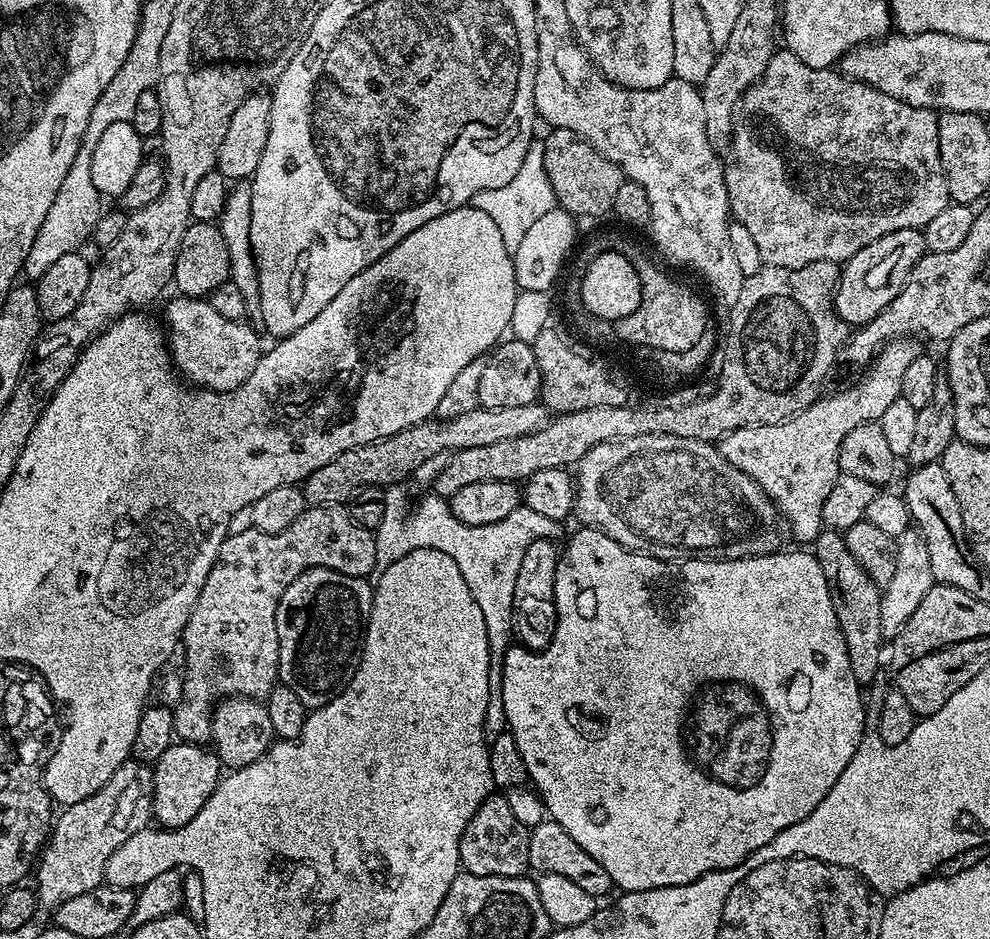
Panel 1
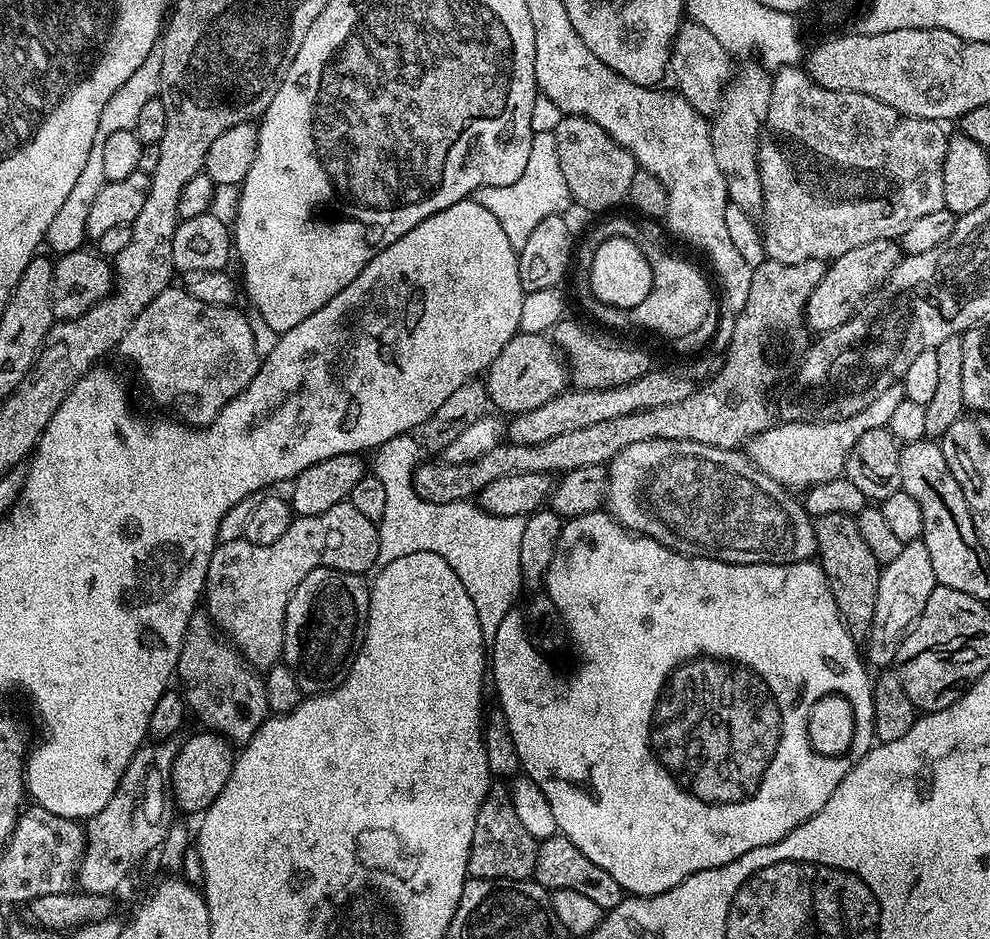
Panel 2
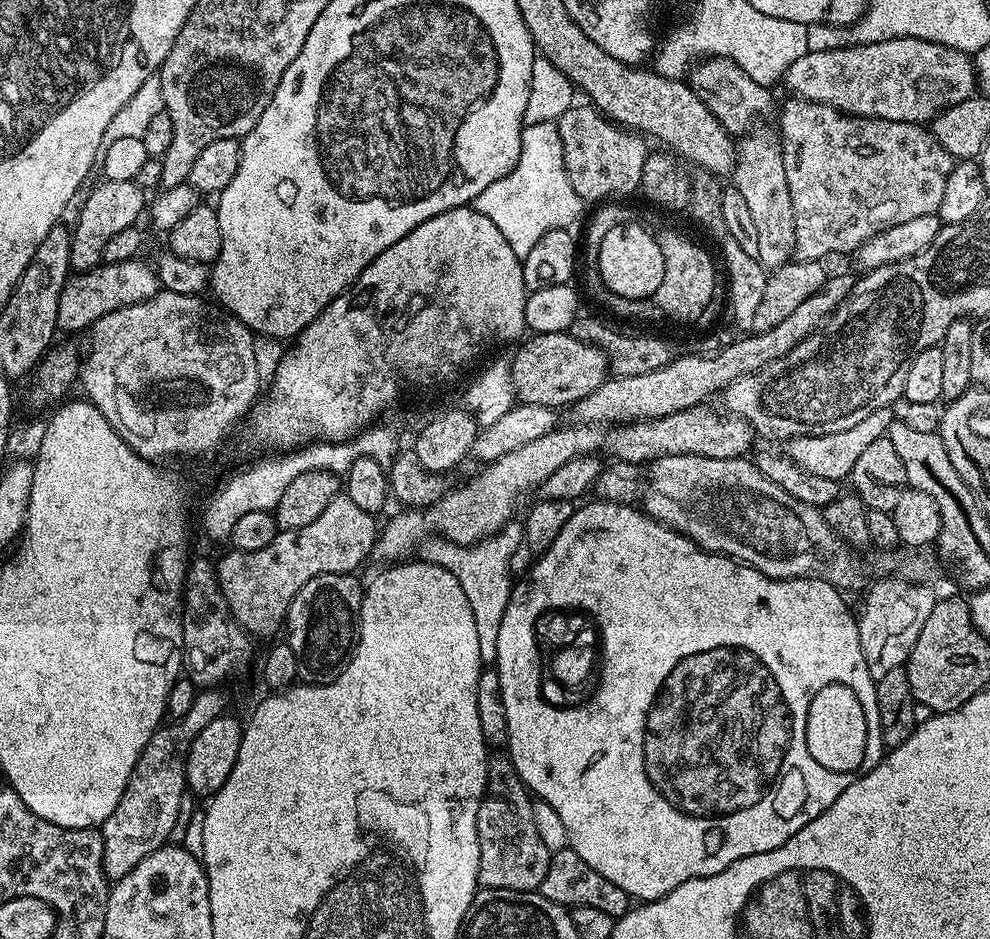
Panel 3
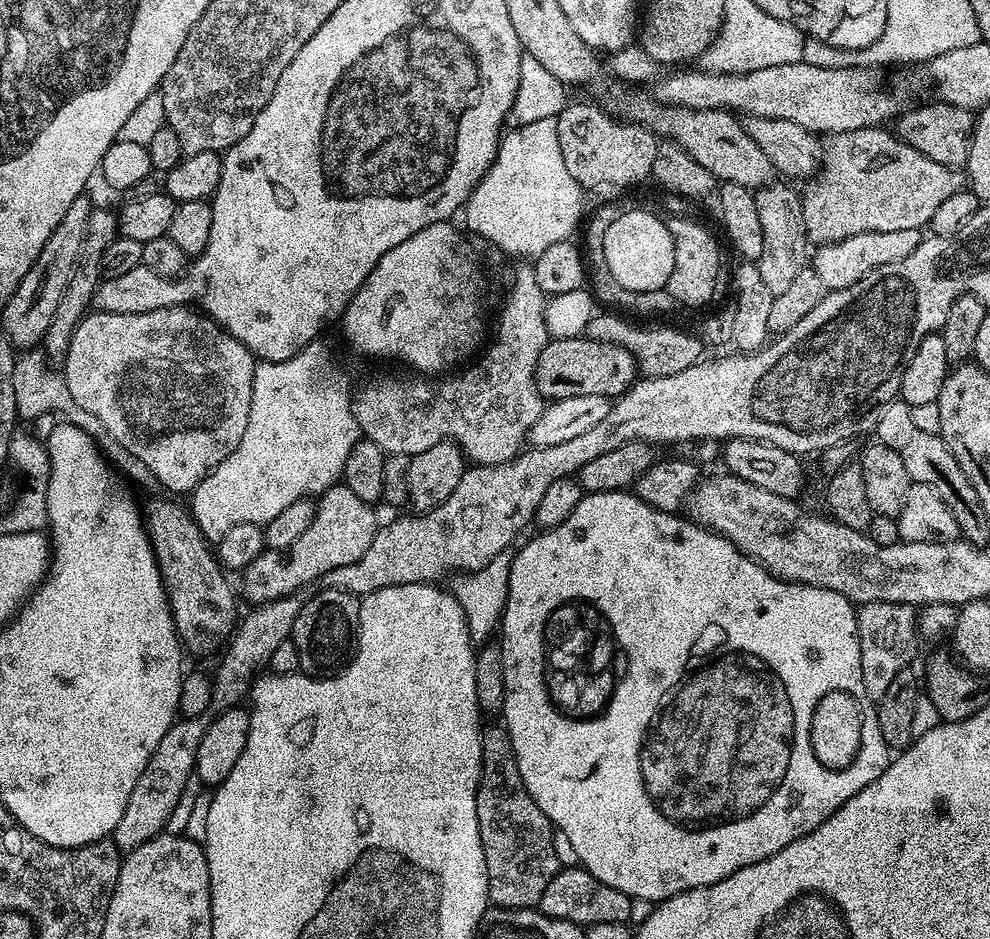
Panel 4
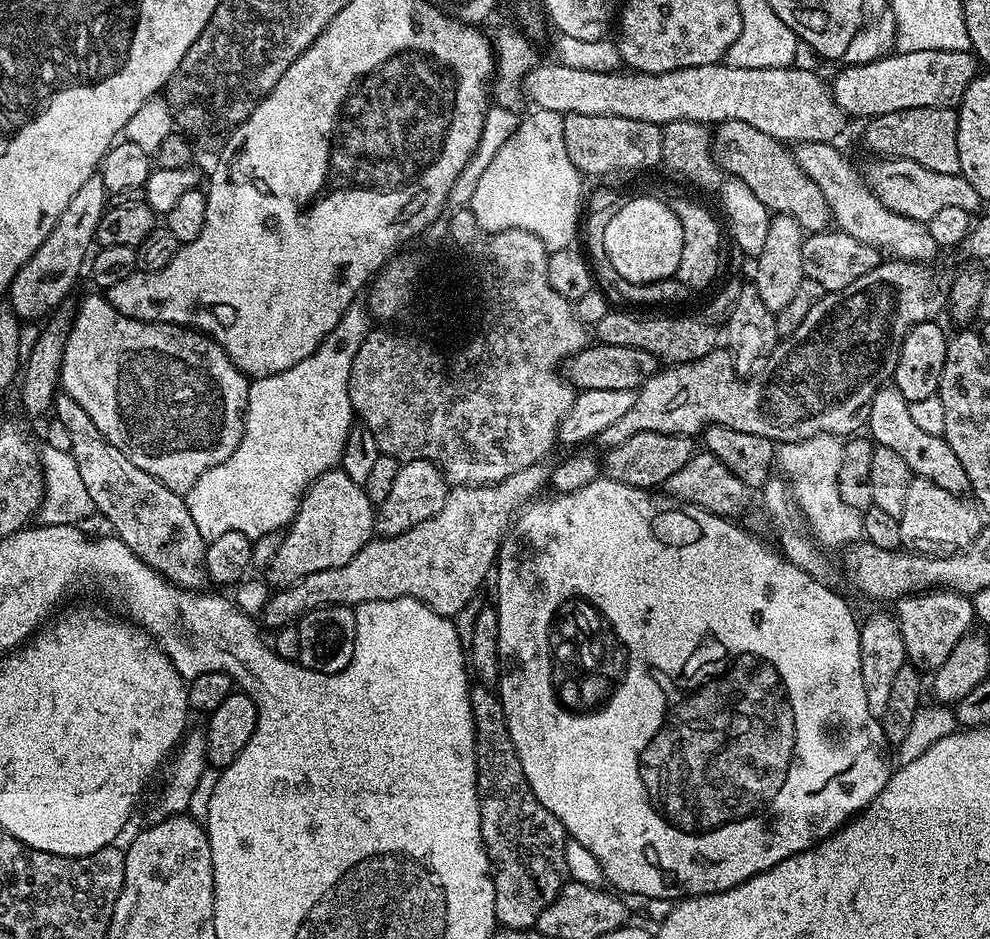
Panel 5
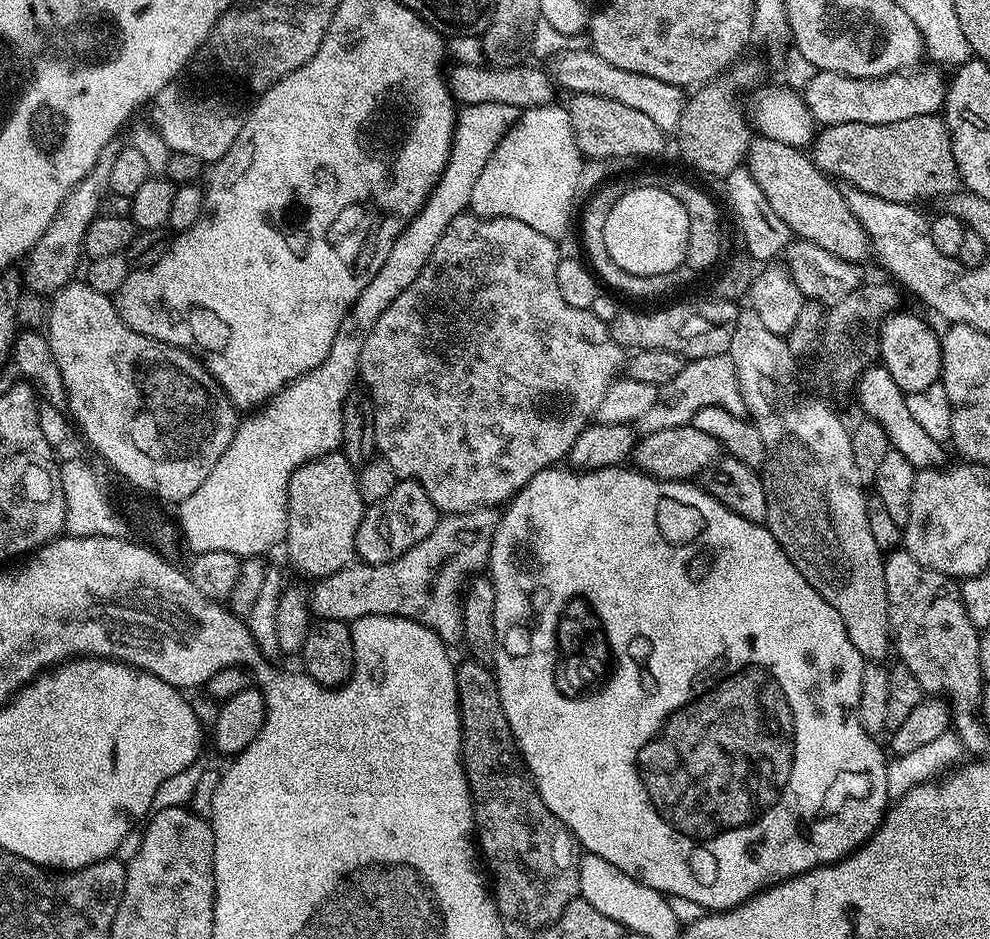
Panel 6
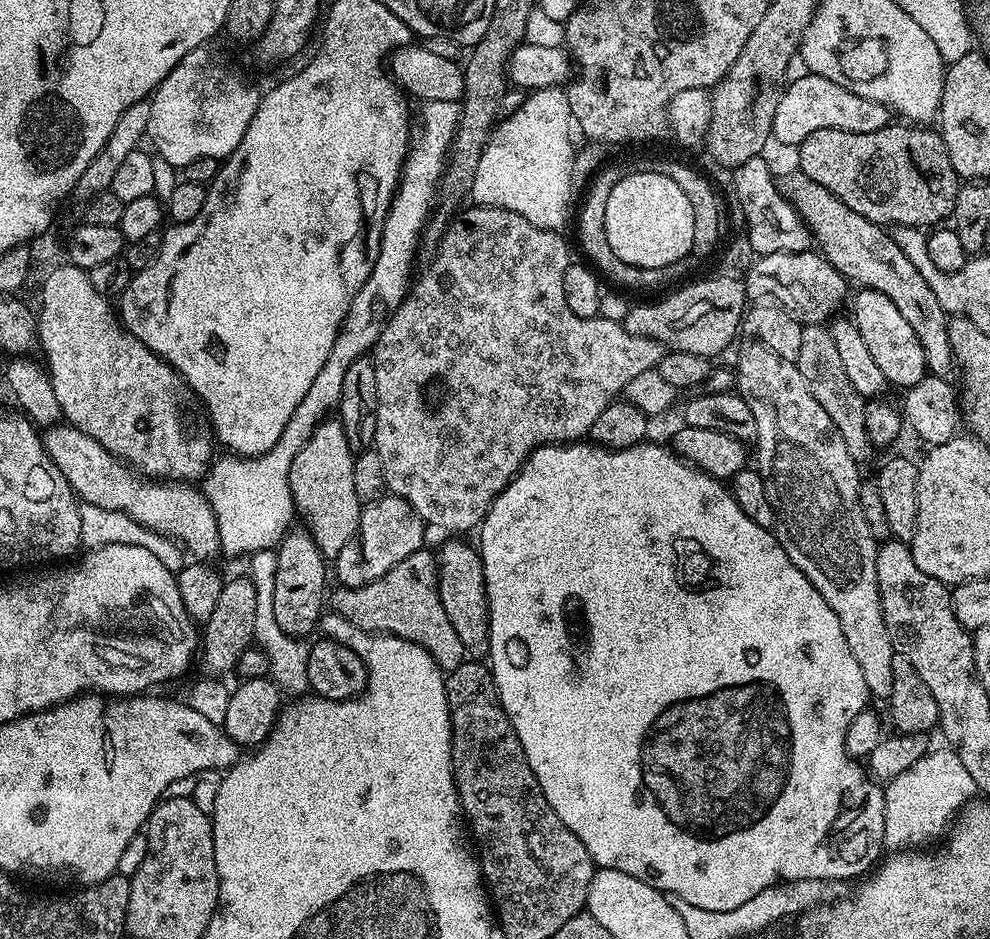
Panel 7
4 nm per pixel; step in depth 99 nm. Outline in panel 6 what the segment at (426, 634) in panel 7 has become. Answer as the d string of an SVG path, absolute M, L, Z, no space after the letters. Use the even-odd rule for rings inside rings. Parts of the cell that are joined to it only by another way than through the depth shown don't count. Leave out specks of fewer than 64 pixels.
M471 508L468 512L453 512L451 514L441 515L439 522L434 526L434 530L430 530L430 534L426 534L426 538L422 538L422 542L418 542L418 546L410 546L410 550L406 550L406 554L402 554L398 558L394 558L385 564L365 564L363 562L353 562L348 567L338 570L329 576L321 576L315 581L316 585L311 585L308 593L308 607L312 609L313 617L321 620L342 620L345 622L355 622L358 618L369 616L370 614L382 614L383 616L401 616L402 618L410 618L414 622L418 622L422 626L426 626L430 630L434 630L434 634L438 634L438 638L449 646L459 645L461 643L464 631L462 630L462 589L465 587L466 581L473 574L479 573L481 569L487 565L488 556L492 553L492 536L496 533L496 521L498 512L496 508Z

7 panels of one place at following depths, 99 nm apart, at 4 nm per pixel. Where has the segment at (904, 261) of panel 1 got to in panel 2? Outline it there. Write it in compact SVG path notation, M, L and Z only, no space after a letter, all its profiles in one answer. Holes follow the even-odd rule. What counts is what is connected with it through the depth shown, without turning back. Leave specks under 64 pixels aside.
M875 240L874 242L866 242L866 246L857 246L855 250L850 250L846 254L842 254L837 260L831 261L822 274L822 282L818 282L818 286L814 286L814 290L806 302L804 307L805 325L811 331L813 328L813 333L816 334L823 334L842 326L842 322L855 316L861 305L887 280L888 275L900 265L901 259L902 249L896 240Z

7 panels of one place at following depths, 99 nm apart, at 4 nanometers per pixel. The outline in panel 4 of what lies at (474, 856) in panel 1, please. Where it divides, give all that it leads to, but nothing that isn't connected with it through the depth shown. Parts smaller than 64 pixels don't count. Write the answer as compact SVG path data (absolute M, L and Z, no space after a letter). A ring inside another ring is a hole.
M503 723L483 729L480 785L476 791L478 830L482 838L482 854L486 858L488 899L498 908L534 908L539 905L550 878L561 869L554 854L554 825L538 810L538 802L530 798L518 774L518 758Z

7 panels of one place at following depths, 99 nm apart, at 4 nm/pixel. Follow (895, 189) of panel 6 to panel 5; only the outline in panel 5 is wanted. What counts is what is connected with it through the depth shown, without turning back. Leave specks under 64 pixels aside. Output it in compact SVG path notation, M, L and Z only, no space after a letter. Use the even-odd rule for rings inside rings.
M922 106L910 110L898 110L894 114L882 114L867 121L864 144L880 158L913 160L926 170L938 170L938 174L960 175L958 162L958 118L956 108Z

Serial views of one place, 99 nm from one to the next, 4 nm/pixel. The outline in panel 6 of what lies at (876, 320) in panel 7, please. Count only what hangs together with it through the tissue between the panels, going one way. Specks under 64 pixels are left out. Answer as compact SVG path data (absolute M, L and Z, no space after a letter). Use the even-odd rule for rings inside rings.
M897 310L880 325L879 363L898 382L898 386L906 394L914 390L926 390L926 386L934 386L940 378L942 370L942 350L940 336L920 316L912 312Z

